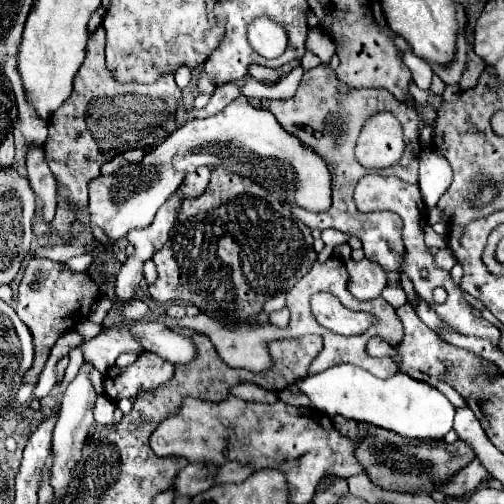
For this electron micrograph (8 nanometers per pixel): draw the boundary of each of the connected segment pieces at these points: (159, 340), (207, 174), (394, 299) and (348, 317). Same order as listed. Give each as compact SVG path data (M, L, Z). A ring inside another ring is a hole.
M147 322L131 324L131 328L141 338L145 350L155 352L173 366L189 364L197 356L197 346L189 334L175 332L169 328L165 330L159 324L147 324Z
M197 168L193 174L185 176L185 180L181 184L181 194L185 198L201 196L209 186L209 178L211 178L211 170L209 168Z
M387 286L385 290L383 290L383 294L381 294L393 308L399 308L399 306L403 306L405 302L407 302L407 294L403 292L403 288L393 288L393 286Z
M330 293L314 294L311 298L311 310L320 325L343 336L359 335L376 323L376 317L373 314L353 312L345 308ZM319 310L321 310L321 316L319 316Z

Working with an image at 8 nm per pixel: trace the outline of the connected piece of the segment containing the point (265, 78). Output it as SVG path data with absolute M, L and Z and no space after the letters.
M293 60L293 62L287 62L285 66L281 66L281 68L267 68L267 66L257 66L257 64L253 64L253 66L249 66L249 74L257 80L257 82L265 82L265 84L275 84L275 82L279 82L279 78L281 76L285 76L285 74L289 74L293 68L297 68L297 66L301 66L301 62L299 60Z

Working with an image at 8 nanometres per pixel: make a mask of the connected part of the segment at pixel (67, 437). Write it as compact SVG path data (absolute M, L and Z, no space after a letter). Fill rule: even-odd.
M89 364L81 366L79 374L75 376L75 380L67 386L65 396L63 396L63 404L61 404L61 412L53 430L53 464L51 464L51 484L53 490L57 492L57 500L63 500L65 496L65 488L69 486L71 480L71 468L73 464L77 464L77 460L81 458L81 448L83 448L88 439L91 428L94 424L93 408L95 400L97 400L97 392L93 388L93 384L87 378L85 368L91 368Z

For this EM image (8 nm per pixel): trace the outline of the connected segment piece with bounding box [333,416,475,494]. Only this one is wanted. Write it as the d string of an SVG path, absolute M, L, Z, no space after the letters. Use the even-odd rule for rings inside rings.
M335 416L333 424L343 436L347 436L355 444L355 458L365 468L365 474L371 478L371 482L385 490L407 494L433 494L475 458L475 452L461 440L457 440L455 444L447 444L445 440L435 440L429 444L429 440L423 442L403 438L391 430L383 430L365 422L345 420L343 416Z

